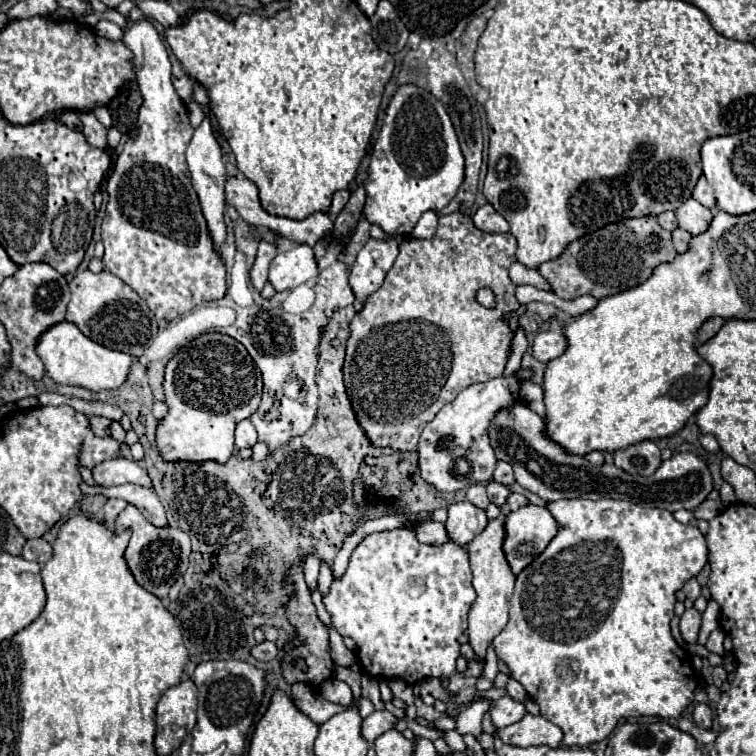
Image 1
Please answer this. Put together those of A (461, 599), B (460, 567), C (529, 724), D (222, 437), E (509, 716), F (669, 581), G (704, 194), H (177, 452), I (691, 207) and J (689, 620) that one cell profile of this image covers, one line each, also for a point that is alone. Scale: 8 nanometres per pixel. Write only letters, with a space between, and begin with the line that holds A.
A B
C
D H
E
F
G
I
J

